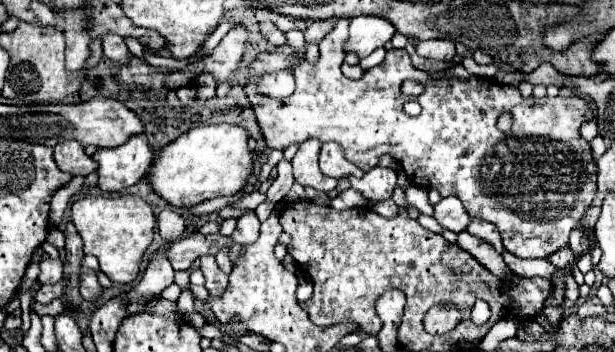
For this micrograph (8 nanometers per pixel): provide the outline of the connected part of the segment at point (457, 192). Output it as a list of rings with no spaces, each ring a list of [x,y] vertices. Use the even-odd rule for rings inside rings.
[[[335,18],[335,30],[329,32],[321,42],[321,56],[315,64],[307,60],[295,60],[297,48],[281,46],[271,52],[261,52],[249,66],[249,78],[245,84],[245,94],[259,122],[263,140],[269,150],[285,150],[291,144],[301,144],[307,138],[319,138],[321,142],[337,142],[343,148],[343,154],[349,162],[357,164],[361,170],[369,172],[379,164],[383,154],[393,156],[401,162],[407,178],[419,188],[435,188],[443,198],[457,196],[467,208],[471,218],[479,218],[497,226],[505,250],[519,258],[547,258],[549,254],[565,248],[569,244],[569,232],[577,220],[587,212],[593,196],[597,192],[597,164],[587,140],[581,138],[579,128],[585,122],[585,112],[589,110],[587,100],[571,96],[571,98],[523,98],[515,86],[499,84],[493,78],[471,76],[461,80],[457,76],[439,78],[423,76],[421,84],[425,92],[417,96],[421,104],[421,114],[411,118],[403,112],[403,104],[413,100],[401,92],[401,84],[407,78],[407,72],[417,72],[411,64],[411,56],[407,52],[387,52],[385,60],[365,70],[359,80],[349,80],[341,72],[343,64],[343,44],[349,36],[349,20]],[[291,68],[297,90],[285,100],[265,98],[255,94],[255,78],[263,72],[277,72]],[[509,112],[513,116],[513,124],[509,132],[501,132],[497,128],[497,118]]]

